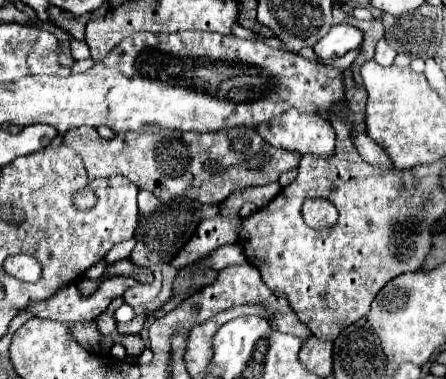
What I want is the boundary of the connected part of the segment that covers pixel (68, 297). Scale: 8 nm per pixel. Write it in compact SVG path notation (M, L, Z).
M112 277L102 281L98 291L90 297L82 297L76 285L68 285L60 289L50 301L40 301L40 305L30 305L30 313L42 319L54 319L64 323L78 323L78 321L92 321L100 313L106 311L114 297L122 297L122 293L136 285L130 277Z

